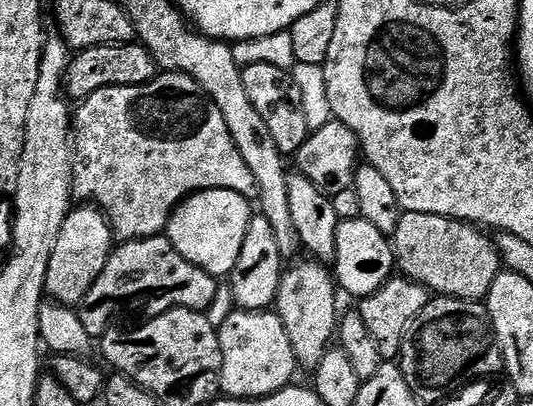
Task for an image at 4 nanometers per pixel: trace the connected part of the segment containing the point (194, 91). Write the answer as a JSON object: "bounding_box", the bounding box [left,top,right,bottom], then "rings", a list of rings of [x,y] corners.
{"bounding_box":[72,71,258,244],"rings":[[[179,71],[159,73],[154,76],[152,81],[148,81],[144,85],[105,87],[89,95],[87,99],[81,100],[72,115],[72,158],[74,161],[73,198],[78,201],[85,201],[103,212],[106,218],[110,220],[110,228],[114,231],[114,238],[119,244],[131,243],[137,239],[147,239],[153,235],[163,234],[167,223],[170,222],[171,213],[177,209],[179,203],[183,203],[186,198],[196,194],[197,191],[232,189],[251,201],[258,198],[256,177],[252,177],[252,172],[248,169],[244,157],[240,157],[240,149],[236,149],[236,145],[232,141],[232,133],[228,133],[228,125],[224,125],[224,117],[220,114],[220,109],[216,109],[214,102],[202,92],[200,85],[196,85],[196,81],[192,81],[192,77],[188,77]]]}

